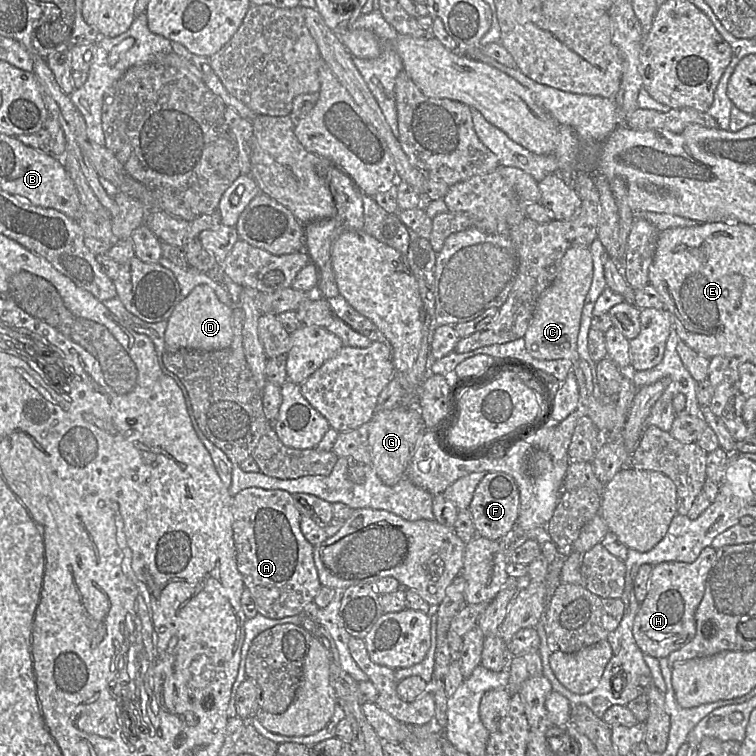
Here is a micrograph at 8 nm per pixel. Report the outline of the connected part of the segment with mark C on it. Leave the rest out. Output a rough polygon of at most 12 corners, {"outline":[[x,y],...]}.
{"outline":[[587,247],[568,249],[523,336],[538,360],[579,362],[593,280]]}

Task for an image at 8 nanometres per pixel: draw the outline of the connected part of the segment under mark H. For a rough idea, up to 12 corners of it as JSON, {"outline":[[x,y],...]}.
{"outline":[[716,549],[653,566],[632,629],[644,655],[694,638]]}

